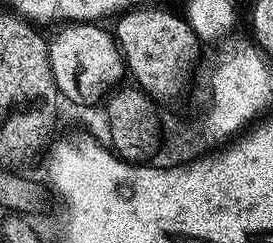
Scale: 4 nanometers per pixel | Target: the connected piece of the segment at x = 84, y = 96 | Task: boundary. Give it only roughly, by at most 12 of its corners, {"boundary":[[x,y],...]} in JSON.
{"boundary":[[69,24],[49,41],[61,97],[99,106],[127,75],[113,33]]}

